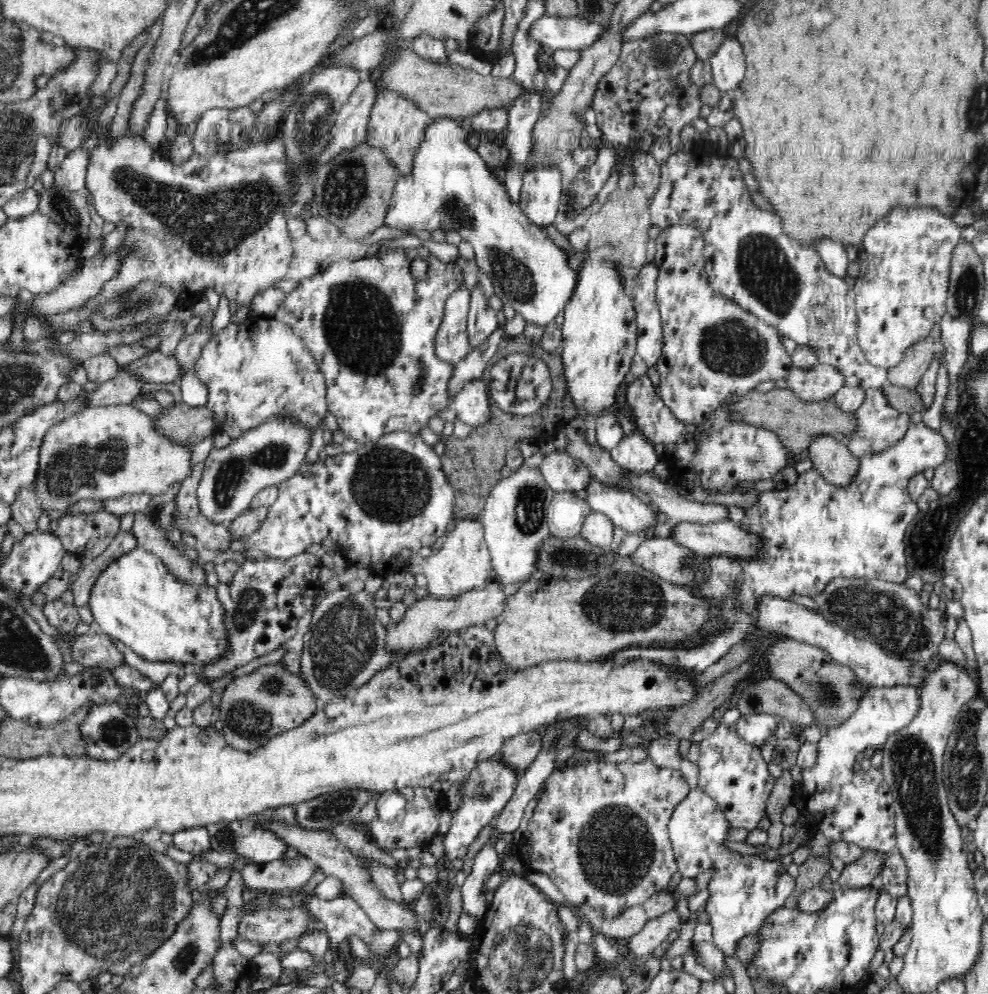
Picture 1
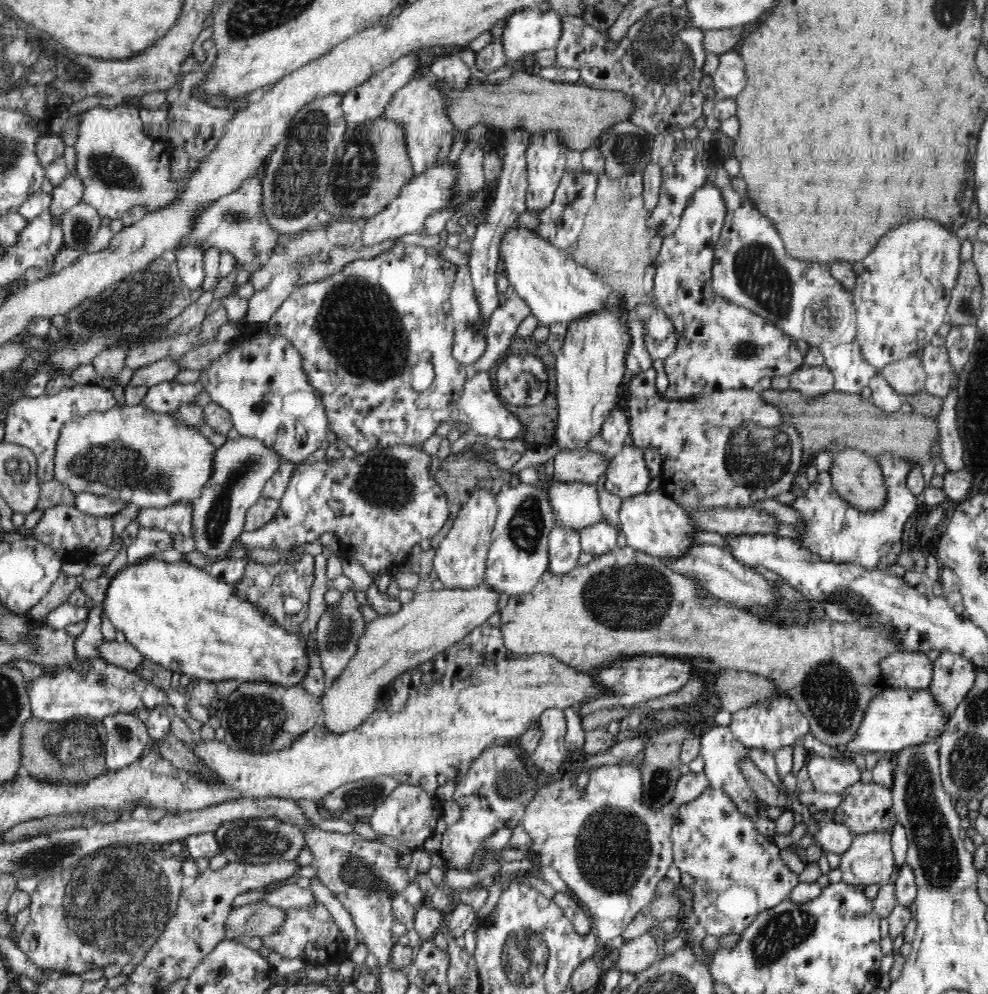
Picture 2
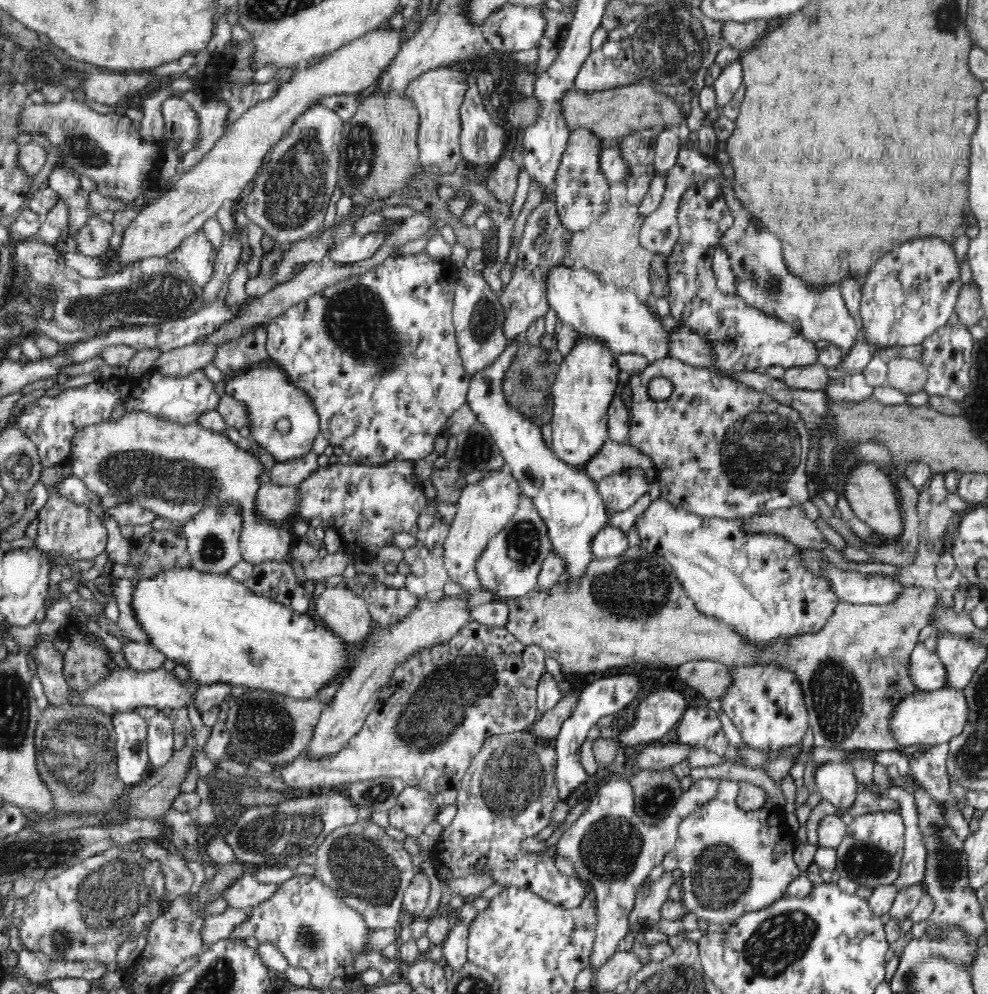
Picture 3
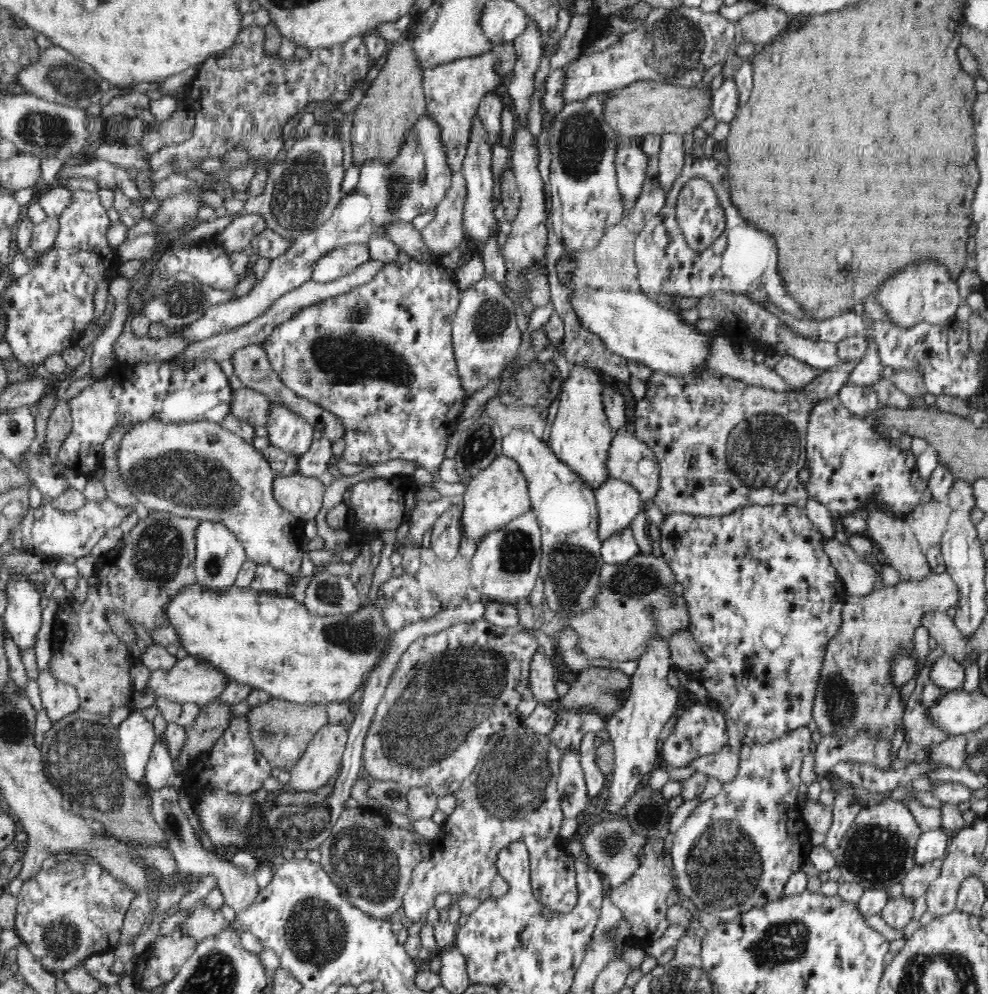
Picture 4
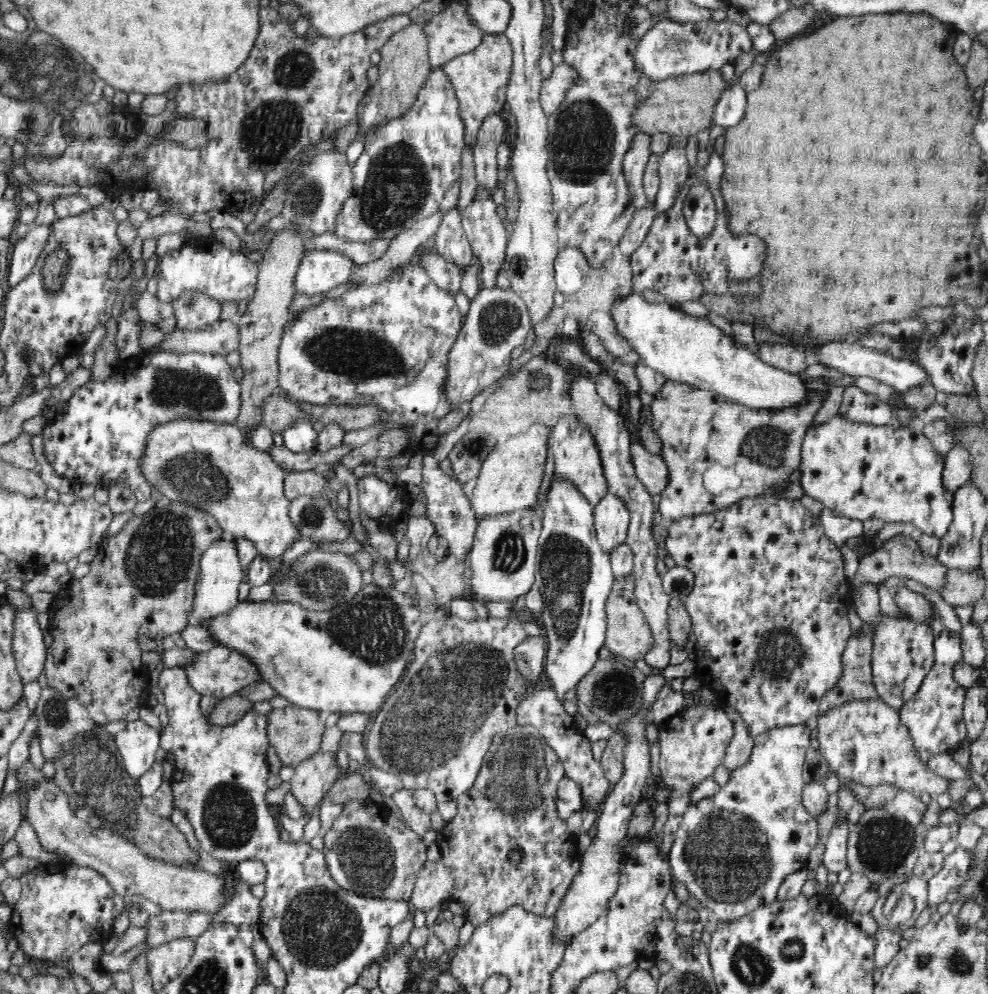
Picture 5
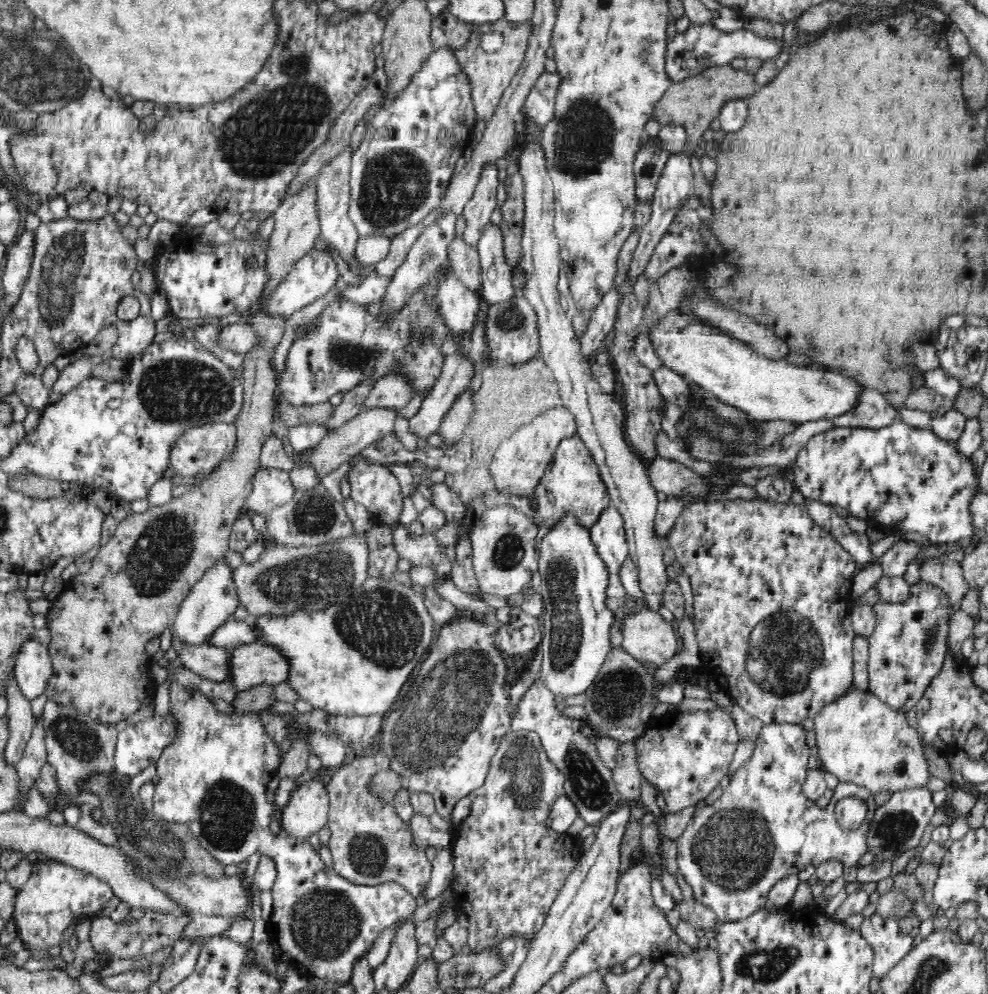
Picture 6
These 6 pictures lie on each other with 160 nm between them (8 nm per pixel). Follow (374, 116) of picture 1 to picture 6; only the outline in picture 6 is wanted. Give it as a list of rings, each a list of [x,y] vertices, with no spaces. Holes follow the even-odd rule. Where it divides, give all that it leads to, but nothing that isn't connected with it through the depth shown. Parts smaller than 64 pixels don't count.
[[[504,18],[495,23],[486,23],[474,27],[468,42],[455,54],[461,71],[471,82],[470,97],[474,103],[475,117],[485,124],[494,116],[494,111],[502,98],[503,92],[508,88],[512,78],[516,76],[524,60],[528,36],[531,34],[531,21],[526,21],[518,26],[512,26]],[[486,32],[499,32],[502,35],[502,46],[495,52],[485,52],[480,46],[480,38]]]

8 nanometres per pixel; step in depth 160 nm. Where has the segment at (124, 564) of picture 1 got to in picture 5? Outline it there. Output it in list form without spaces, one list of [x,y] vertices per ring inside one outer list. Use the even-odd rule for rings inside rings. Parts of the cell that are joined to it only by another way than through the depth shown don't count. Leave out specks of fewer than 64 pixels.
[[[370,583],[369,585],[363,585],[362,590],[349,600],[348,602],[338,605],[336,608],[332,608],[330,611],[316,611],[308,610],[302,605],[296,602],[290,601],[276,601],[276,600],[242,600],[239,601],[234,608],[230,610],[227,614],[222,614],[221,616],[216,616],[215,618],[208,618],[207,622],[202,622],[202,626],[208,629],[208,635],[210,639],[214,641],[214,646],[226,647],[226,649],[232,649],[233,651],[238,651],[250,659],[250,662],[256,665],[256,669],[260,672],[260,680],[264,683],[272,686],[276,690],[278,696],[287,699],[291,705],[295,705],[304,709],[318,710],[318,712],[323,715],[330,714],[332,712],[351,712],[351,713],[369,713],[374,714],[380,711],[383,706],[385,699],[389,696],[388,692],[391,692],[392,688],[401,679],[404,668],[406,668],[408,663],[408,658],[412,657],[412,650],[414,649],[414,642],[418,638],[418,634],[421,630],[420,618],[418,617],[419,609],[414,605],[412,597],[408,593],[399,592],[395,586],[391,588],[384,589],[379,588]],[[382,650],[382,662],[366,662],[370,658],[376,658],[376,654],[380,654]]]

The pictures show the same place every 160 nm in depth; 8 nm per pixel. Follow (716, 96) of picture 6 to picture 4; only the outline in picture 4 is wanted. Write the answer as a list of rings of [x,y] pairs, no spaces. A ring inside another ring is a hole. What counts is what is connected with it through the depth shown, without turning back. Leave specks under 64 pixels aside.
[[[639,81],[620,90],[612,91],[611,96],[607,97],[603,104],[604,121],[614,129],[614,133],[620,131],[620,134],[626,134],[626,136],[642,137],[648,133],[660,134],[660,136],[666,133],[685,135],[692,132],[698,124],[712,114],[709,89],[702,86],[684,88],[650,81]]]

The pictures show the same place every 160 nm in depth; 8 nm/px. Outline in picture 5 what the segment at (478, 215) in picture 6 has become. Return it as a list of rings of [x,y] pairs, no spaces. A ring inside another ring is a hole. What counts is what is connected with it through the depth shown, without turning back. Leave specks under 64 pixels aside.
[[[498,113],[488,114],[478,130],[477,140],[472,147],[477,184],[485,186],[487,190],[492,190],[496,186],[496,150],[506,139],[506,129],[506,121]]]

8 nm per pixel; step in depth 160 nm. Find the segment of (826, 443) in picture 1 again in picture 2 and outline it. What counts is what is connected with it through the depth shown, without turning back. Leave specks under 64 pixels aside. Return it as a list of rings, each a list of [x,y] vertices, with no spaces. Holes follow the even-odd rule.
[[[842,448],[832,457],[832,467],[826,474],[831,476],[831,485],[837,491],[837,495],[850,505],[860,510],[877,510],[887,500],[884,480],[880,466],[874,458],[862,451]]]

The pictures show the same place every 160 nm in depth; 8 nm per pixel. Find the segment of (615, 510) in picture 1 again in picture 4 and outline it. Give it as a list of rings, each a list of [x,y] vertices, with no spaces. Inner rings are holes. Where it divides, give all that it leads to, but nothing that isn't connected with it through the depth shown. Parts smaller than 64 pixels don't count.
[[[752,505],[740,507],[732,511],[731,515],[724,516],[697,517],[684,513],[664,514],[659,531],[662,558],[666,560],[675,579],[683,588],[682,595],[687,603],[690,631],[709,660],[709,664],[704,666],[700,674],[700,681],[712,698],[722,704],[730,718],[734,720],[742,741],[750,745],[768,743],[788,731],[806,727],[812,720],[812,707],[816,697],[816,686],[820,679],[824,650],[842,624],[840,612],[848,595],[844,583],[838,577],[828,555],[825,554],[818,527],[806,517],[806,509],[786,505]]]

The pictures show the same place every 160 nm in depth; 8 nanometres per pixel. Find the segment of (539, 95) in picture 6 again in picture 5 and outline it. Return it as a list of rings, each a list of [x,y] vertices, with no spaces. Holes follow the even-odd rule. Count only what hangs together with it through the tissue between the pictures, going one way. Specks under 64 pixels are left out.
[[[567,64],[554,66],[552,74],[548,74],[548,80],[540,91],[541,108],[546,115],[552,114],[565,100],[570,88],[576,86],[578,78],[576,70]]]

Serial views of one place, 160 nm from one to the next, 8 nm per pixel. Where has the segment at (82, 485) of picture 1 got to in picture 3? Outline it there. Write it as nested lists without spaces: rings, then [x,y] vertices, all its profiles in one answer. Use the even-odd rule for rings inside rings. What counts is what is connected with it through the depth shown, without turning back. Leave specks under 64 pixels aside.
[[[136,410],[124,414],[120,419],[106,419],[85,427],[84,430],[78,430],[72,444],[69,458],[71,475],[84,482],[88,490],[98,497],[115,496],[124,504],[138,504],[144,509],[152,510],[157,516],[180,522],[186,522],[208,507],[226,507],[234,503],[240,506],[243,518],[239,542],[243,560],[252,566],[267,561],[290,562],[287,553],[297,536],[291,530],[280,529],[276,522],[256,517],[254,510],[259,492],[258,474],[262,472],[264,464],[246,450],[235,446],[227,436],[207,430],[196,423],[182,425],[165,422],[155,415]]]

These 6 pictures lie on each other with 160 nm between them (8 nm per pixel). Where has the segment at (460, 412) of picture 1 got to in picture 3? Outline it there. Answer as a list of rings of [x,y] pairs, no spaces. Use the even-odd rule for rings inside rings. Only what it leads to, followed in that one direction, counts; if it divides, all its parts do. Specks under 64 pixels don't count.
[[[516,344],[507,346],[492,365],[470,375],[466,404],[472,409],[477,422],[491,433],[505,459],[509,473],[512,473],[513,478],[521,485],[521,493],[532,499],[544,519],[553,554],[566,562],[566,574],[563,578],[574,578],[575,583],[575,579],[584,575],[589,563],[594,560],[590,548],[592,540],[598,534],[598,530],[610,523],[597,483],[578,468],[559,460],[553,451],[546,447],[541,428],[506,402],[502,382],[512,358],[519,349],[521,347],[517,348]]]

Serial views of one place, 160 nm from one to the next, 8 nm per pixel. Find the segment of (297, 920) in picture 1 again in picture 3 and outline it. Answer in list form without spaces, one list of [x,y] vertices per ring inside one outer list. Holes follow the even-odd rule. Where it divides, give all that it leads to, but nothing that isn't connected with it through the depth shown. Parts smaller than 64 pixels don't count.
[[[228,907],[225,912],[218,914],[218,916],[209,915],[206,917],[204,923],[204,947],[212,946],[214,943],[223,939],[232,938],[233,932],[236,932],[240,923],[246,922],[249,914],[252,914],[252,908],[250,909],[238,909]]]

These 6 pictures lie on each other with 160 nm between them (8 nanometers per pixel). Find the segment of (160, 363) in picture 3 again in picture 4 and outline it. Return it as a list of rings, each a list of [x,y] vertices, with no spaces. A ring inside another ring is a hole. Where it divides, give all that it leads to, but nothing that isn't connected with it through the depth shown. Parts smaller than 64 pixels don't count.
[[[370,260],[367,263],[357,266],[350,274],[344,275],[342,278],[337,278],[332,282],[316,282],[309,280],[304,284],[301,284],[298,288],[283,294],[274,304],[271,304],[260,316],[254,318],[242,326],[238,326],[228,331],[224,331],[204,340],[198,342],[189,343],[180,354],[176,354],[174,358],[180,362],[190,362],[196,359],[212,359],[216,363],[224,362],[224,360],[230,359],[230,356],[240,348],[248,346],[249,344],[262,343],[268,338],[272,331],[282,322],[290,320],[292,314],[296,314],[298,310],[310,306],[310,304],[316,304],[316,302],[322,302],[324,298],[334,298],[340,294],[349,293],[352,289],[356,289],[367,282],[370,282],[372,278],[376,276],[376,272],[383,267],[384,264],[380,261]]]

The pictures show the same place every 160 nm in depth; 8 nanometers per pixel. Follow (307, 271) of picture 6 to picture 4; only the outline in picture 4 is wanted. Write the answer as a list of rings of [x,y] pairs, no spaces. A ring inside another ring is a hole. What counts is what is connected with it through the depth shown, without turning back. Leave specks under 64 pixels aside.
[[[368,242],[336,247],[315,262],[311,280],[321,283],[332,282],[350,274],[357,266],[370,260]]]

